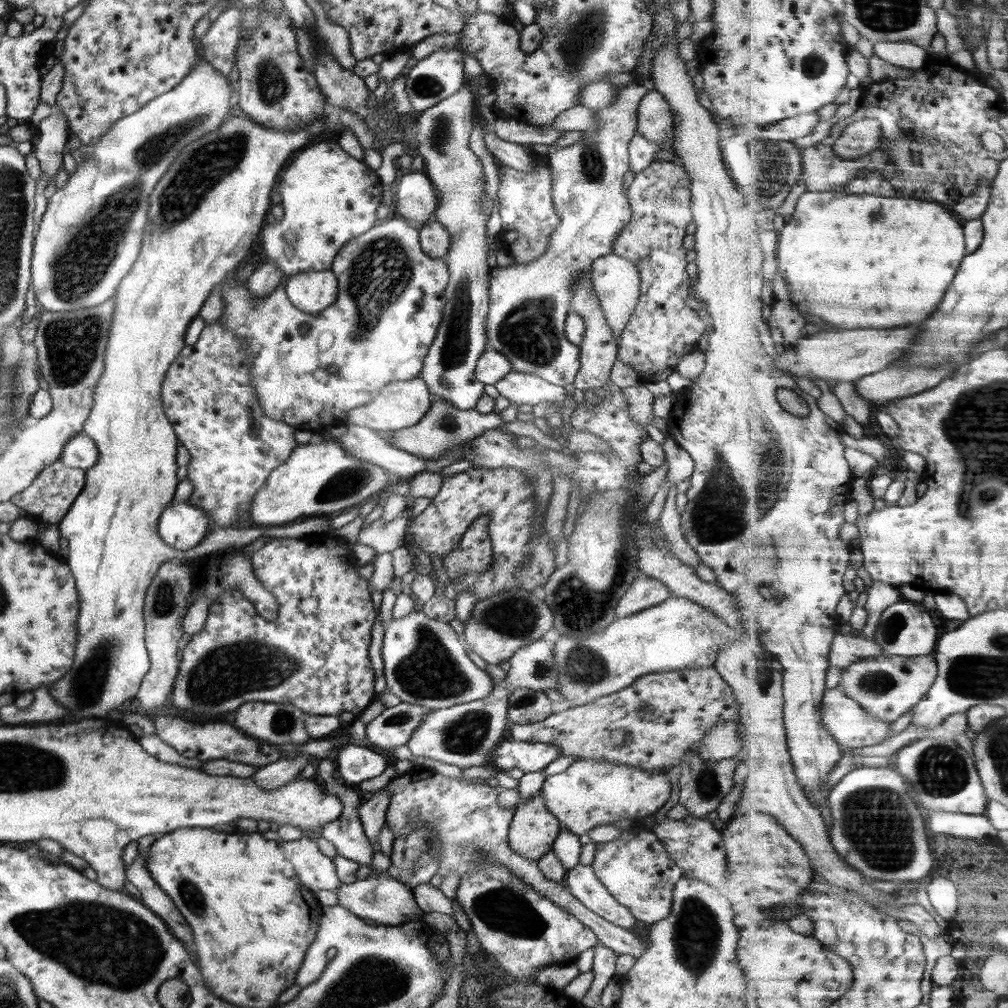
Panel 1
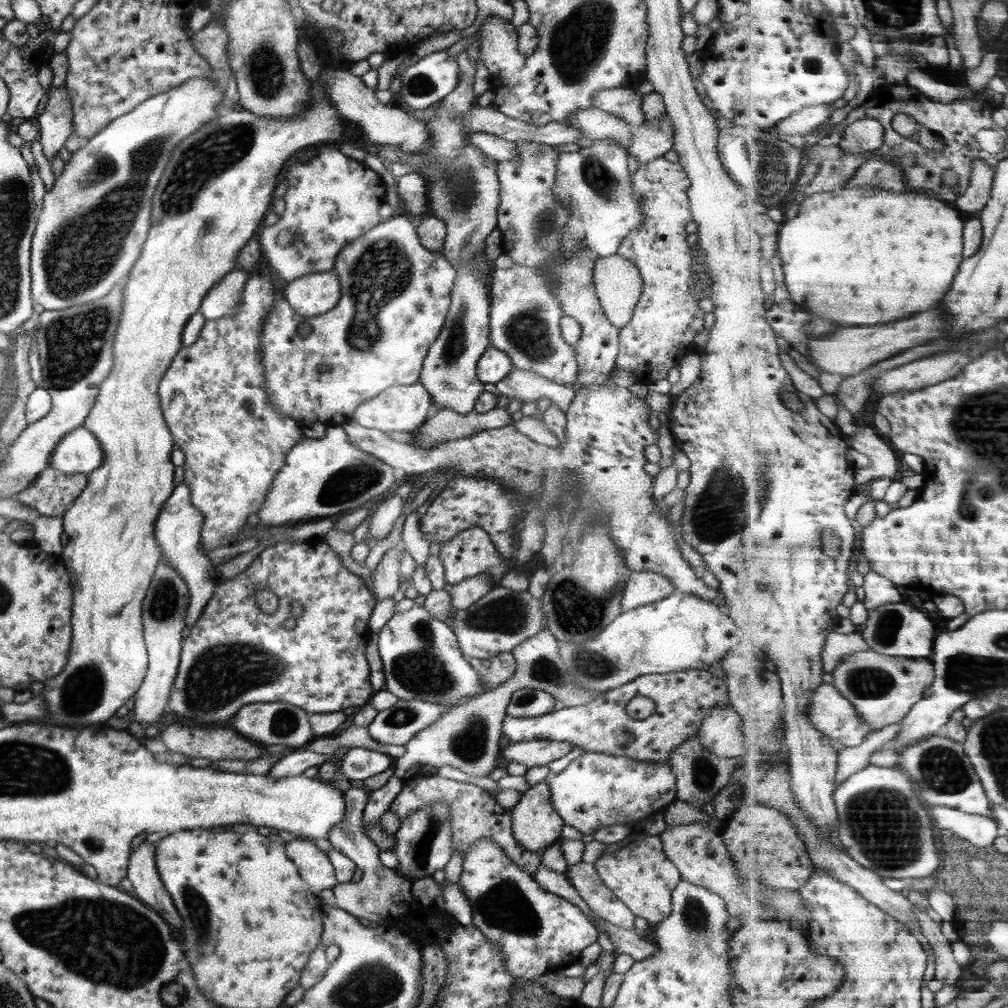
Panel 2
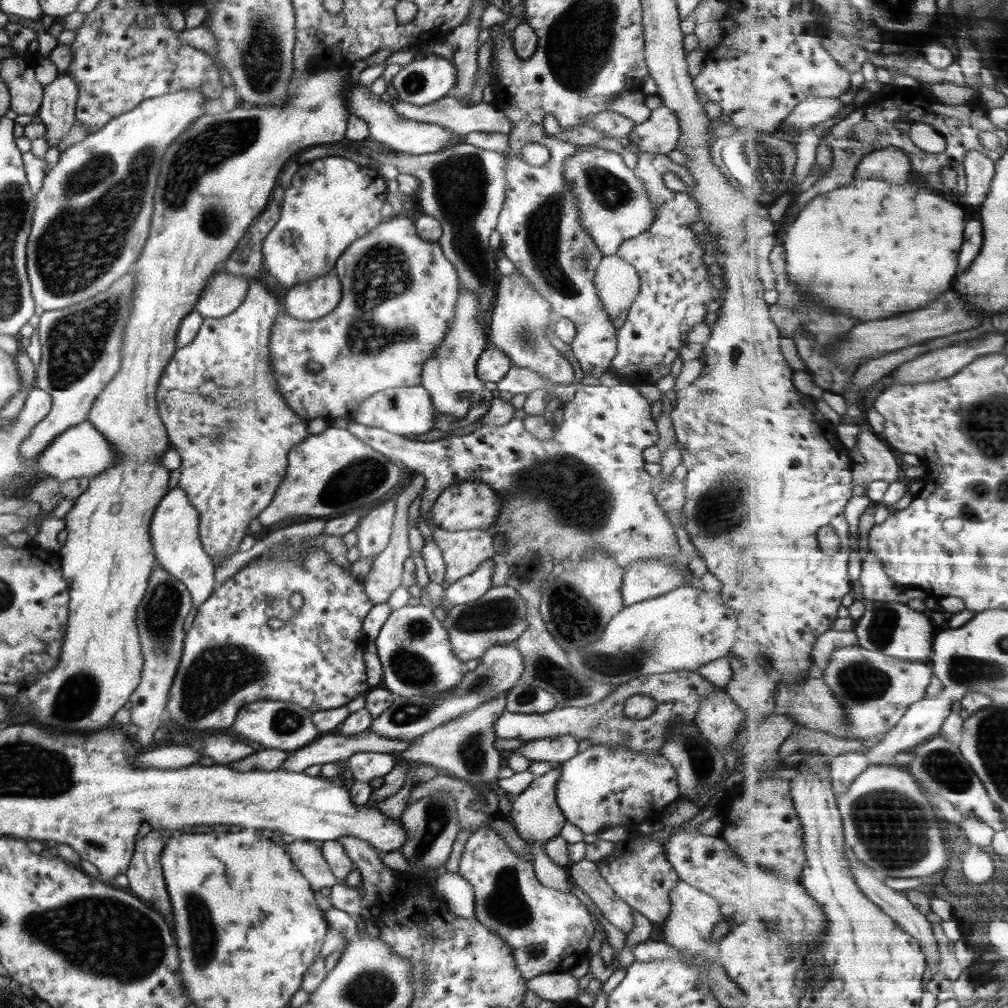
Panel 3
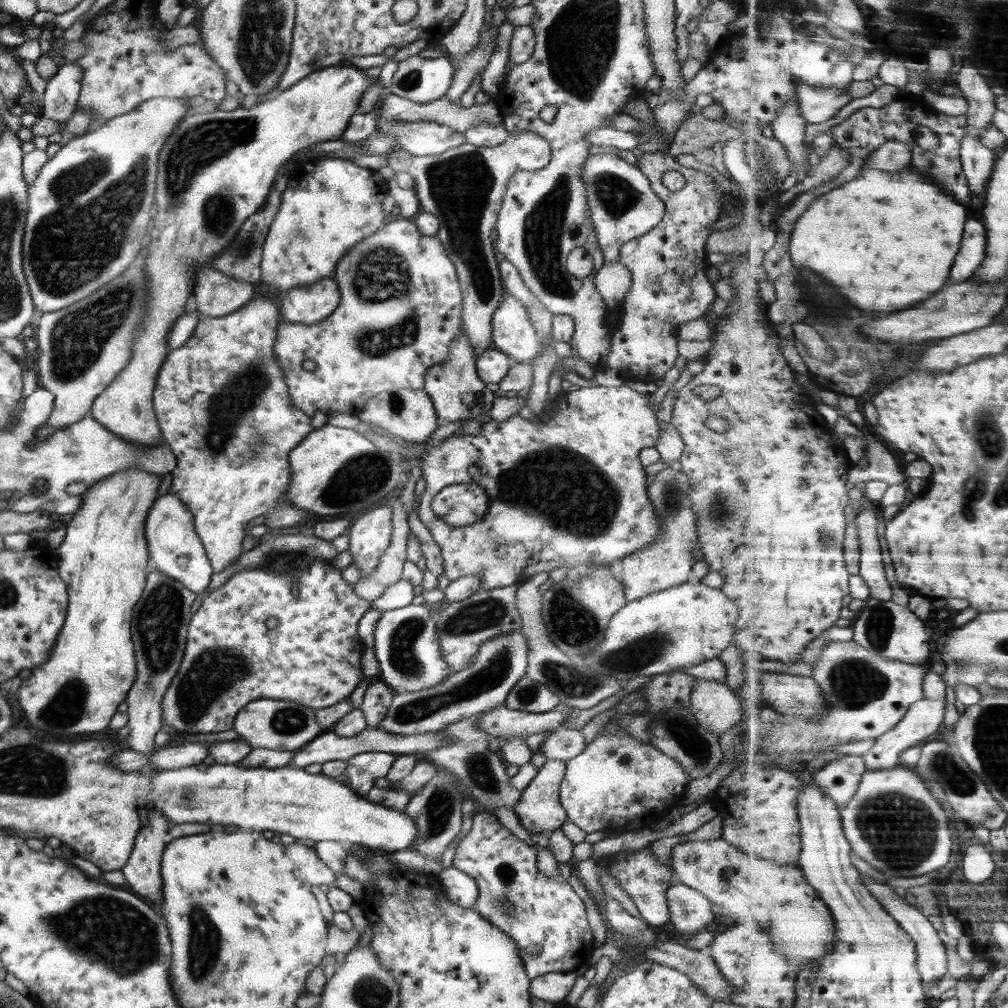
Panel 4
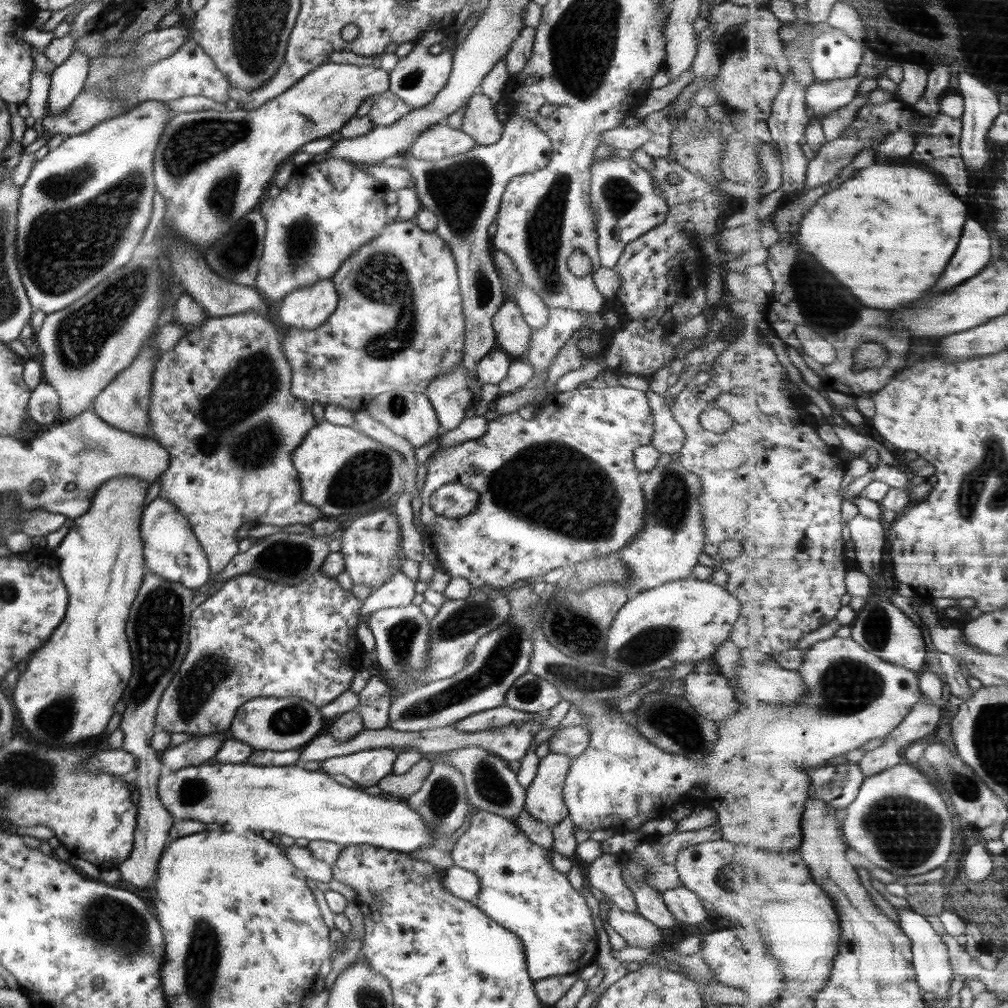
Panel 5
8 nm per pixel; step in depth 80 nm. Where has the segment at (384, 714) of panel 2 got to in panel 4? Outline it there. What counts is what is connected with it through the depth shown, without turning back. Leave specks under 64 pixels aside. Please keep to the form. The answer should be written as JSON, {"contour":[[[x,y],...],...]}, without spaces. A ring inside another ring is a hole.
{"contour":[[[521,629],[489,638],[480,645],[472,670],[453,673],[434,688],[416,692],[395,693],[386,716],[379,728],[394,734],[422,734],[442,730],[445,726],[462,721],[479,712],[490,711],[503,705],[510,689],[527,675],[528,647]]]}

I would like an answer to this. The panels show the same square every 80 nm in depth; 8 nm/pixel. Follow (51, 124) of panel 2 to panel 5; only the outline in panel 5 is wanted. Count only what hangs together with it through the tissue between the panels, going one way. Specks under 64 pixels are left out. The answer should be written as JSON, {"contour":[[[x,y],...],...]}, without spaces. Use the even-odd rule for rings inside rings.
{"contour":[[[74,51],[57,67],[53,74],[48,96],[48,110],[51,114],[64,112],[85,87],[90,72],[90,58],[80,51]]]}

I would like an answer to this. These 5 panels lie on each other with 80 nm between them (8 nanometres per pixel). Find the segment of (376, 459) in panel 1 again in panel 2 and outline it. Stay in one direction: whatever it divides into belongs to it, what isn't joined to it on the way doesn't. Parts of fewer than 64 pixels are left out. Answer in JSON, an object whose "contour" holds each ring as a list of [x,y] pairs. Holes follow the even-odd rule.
{"contour":[[[582,386],[566,412],[566,443],[560,442],[558,447],[536,443],[511,424],[480,430],[472,436],[441,442],[430,448],[394,441],[386,432],[369,429],[356,421],[342,425],[354,446],[392,468],[402,468],[408,476],[455,468],[458,471],[454,477],[495,478],[524,497],[525,505],[534,494],[541,493],[543,510],[548,505],[561,508],[560,544],[563,546],[570,540],[573,551],[586,534],[587,526],[606,523],[612,544],[620,550],[628,570],[654,571],[664,575],[676,589],[725,608],[719,590],[708,587],[682,558],[671,525],[653,499],[655,477],[643,469],[647,463],[645,446],[656,443],[659,437],[648,425],[650,412],[644,397],[638,397],[631,388]]]}

